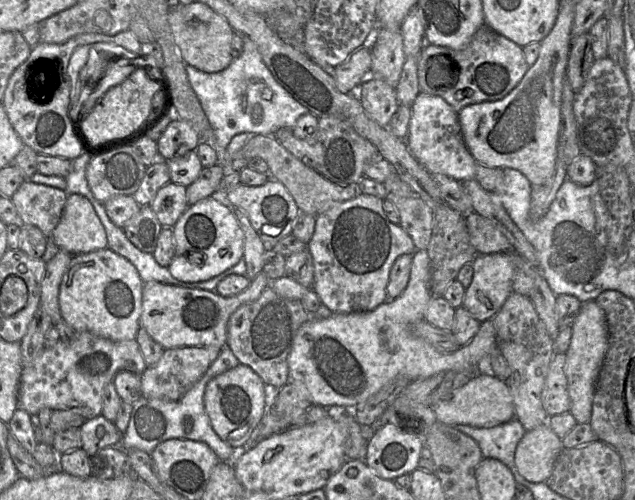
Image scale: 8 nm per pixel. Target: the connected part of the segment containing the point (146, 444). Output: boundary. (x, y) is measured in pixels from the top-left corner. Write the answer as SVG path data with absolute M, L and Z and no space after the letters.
M222 348L216 360L210 365L198 382L179 400L166 401L156 398L139 398L133 403L133 411L128 427L123 434L121 446L125 450L142 450L149 454L162 442L169 439L188 439L207 444L220 462L233 462L237 451L225 443L212 428L204 404L204 394L208 382L215 376L235 368L240 363L231 349Z

